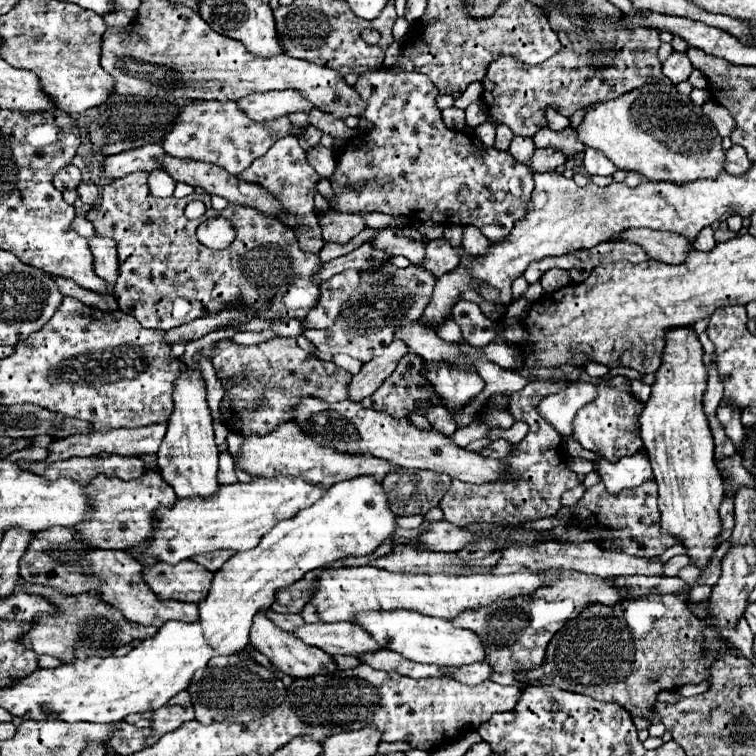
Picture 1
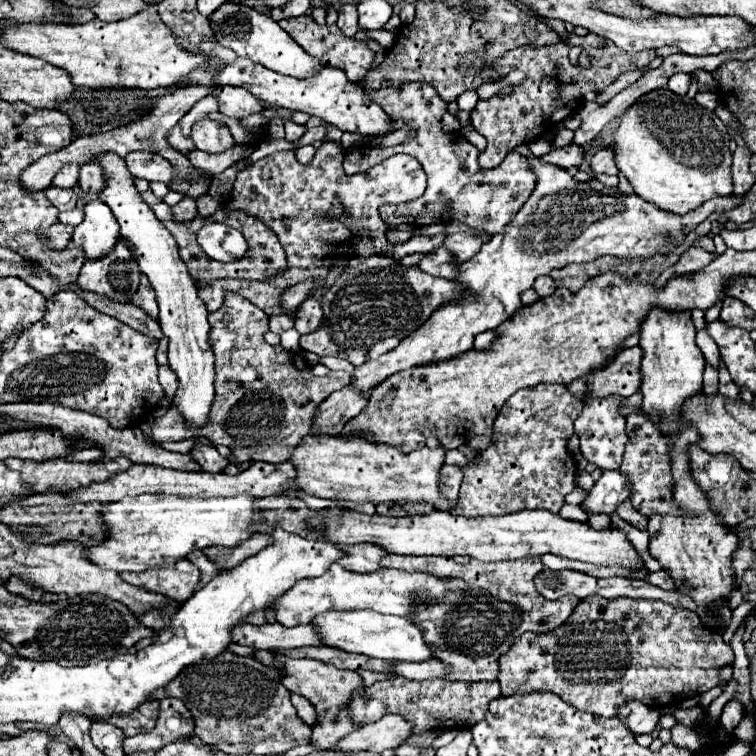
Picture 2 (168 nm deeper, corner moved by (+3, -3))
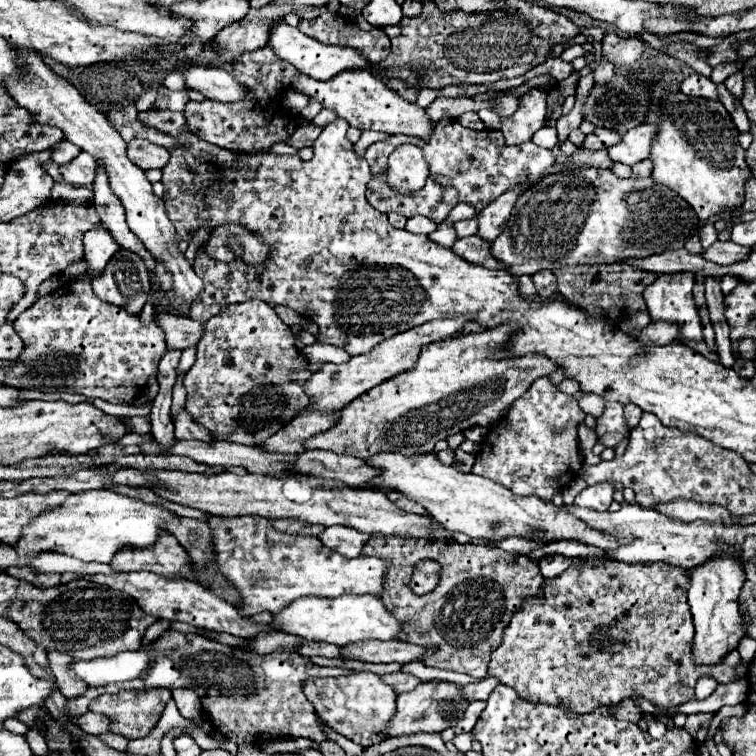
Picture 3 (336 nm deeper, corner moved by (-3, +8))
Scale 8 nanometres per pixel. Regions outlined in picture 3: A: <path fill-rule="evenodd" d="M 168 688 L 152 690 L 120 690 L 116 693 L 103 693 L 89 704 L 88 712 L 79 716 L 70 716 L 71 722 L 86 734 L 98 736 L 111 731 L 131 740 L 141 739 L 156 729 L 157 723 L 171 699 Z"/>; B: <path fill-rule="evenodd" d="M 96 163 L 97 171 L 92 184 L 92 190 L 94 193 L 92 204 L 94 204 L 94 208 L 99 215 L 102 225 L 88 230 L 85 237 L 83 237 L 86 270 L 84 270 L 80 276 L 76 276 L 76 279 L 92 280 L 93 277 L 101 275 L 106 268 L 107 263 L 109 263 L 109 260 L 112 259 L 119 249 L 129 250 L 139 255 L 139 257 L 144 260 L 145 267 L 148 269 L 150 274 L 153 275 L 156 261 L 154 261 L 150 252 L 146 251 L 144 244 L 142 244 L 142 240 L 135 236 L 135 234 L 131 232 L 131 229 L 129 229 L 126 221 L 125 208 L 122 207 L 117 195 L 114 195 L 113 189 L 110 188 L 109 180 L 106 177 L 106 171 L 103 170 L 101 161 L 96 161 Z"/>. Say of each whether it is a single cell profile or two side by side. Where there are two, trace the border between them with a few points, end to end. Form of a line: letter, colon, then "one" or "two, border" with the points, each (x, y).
A: two, border (89, 711), (101, 713), (108, 720), (109, 730)
B: two, border (101, 226), (107, 230), (120, 248)

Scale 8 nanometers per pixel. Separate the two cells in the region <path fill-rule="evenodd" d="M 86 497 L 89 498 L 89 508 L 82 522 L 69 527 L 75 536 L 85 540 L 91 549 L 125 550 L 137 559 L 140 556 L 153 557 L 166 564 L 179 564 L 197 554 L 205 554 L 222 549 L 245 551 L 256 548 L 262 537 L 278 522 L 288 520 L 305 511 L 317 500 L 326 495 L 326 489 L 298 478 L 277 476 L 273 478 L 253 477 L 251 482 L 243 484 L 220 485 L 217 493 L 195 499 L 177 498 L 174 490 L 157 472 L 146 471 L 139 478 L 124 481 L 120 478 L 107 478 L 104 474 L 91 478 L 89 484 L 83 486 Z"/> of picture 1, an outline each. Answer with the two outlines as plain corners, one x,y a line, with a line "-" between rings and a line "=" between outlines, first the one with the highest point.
151,471
126,482
99,474
83,488
89,498
88,512
82,522
69,527
69,530
85,540
91,549
125,550
149,541
153,532
154,513
160,507
175,504
177,500
174,490
162,479
162,475
=
277,476
273,478
253,477
251,482
243,484
220,485
217,493
210,496
197,497
195,499
177,498
175,504
157,509
153,516
153,532
149,541
140,545
126,548
125,552
137,559
140,556
153,557
155,560
166,562
166,564
179,564
182,560
188,560
197,554
205,554
222,549
231,551
245,551
256,548
262,537
278,522
288,520
298,515
298,512
305,511
317,500
326,495
326,489
319,488
313,484
298,478

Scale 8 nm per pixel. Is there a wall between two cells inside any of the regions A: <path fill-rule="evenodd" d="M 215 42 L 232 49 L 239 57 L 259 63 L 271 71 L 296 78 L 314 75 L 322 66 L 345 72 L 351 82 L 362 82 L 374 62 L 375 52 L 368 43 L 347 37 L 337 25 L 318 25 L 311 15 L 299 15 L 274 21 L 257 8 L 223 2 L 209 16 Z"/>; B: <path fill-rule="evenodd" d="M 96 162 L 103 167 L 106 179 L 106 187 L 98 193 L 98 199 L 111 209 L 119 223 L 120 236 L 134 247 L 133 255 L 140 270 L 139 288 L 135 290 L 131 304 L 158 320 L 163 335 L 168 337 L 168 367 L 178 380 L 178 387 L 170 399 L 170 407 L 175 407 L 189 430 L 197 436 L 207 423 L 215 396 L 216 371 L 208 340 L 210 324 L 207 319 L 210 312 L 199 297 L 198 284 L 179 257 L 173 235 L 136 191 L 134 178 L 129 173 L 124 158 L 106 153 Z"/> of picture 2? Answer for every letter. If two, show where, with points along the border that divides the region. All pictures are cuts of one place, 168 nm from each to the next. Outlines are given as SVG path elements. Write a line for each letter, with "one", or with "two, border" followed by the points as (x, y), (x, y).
A: two, border (277, 24), (300, 46), (322, 65)
B: two, border (140, 272), (148, 278), (155, 293), (158, 319)

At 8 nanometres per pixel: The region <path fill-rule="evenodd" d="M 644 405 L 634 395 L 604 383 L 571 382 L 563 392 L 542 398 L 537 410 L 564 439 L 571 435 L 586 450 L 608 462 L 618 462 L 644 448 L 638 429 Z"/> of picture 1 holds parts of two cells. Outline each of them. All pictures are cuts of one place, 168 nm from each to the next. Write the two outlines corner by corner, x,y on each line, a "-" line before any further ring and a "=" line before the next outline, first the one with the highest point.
571,382
563,392
542,398
537,410
565,439
573,433
573,421
580,408
598,397
596,384
=
604,383
597,385
598,397
578,410
573,421
571,436
583,448
598,454
608,462
618,462
626,456
633,456
643,449
642,438
639,436
638,419
641,416
644,403
634,395
607,386

